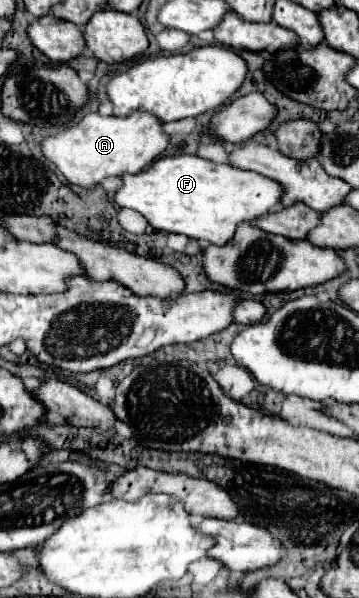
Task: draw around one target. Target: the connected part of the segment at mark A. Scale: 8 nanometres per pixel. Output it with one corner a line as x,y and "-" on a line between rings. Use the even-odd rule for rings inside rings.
132,111
126,117
86,113
78,123
66,125
62,133
48,135
42,141
42,153
72,185
92,187
110,175
138,173
150,165
150,161
158,159
168,145
168,135
162,133
160,125
154,115
144,111

